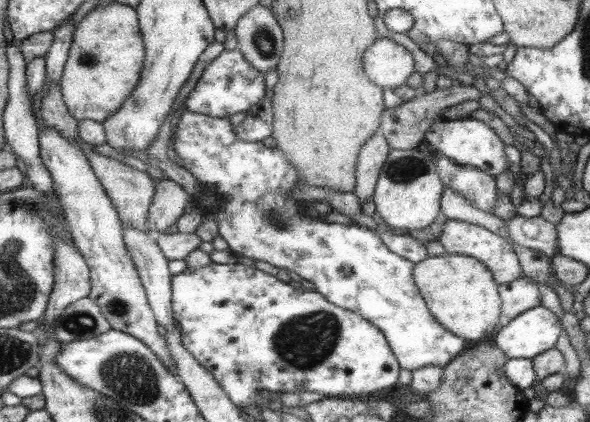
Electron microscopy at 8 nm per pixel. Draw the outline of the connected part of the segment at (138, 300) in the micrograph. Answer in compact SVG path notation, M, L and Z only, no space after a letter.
M44 125L40 126L40 157L44 167L48 167L53 182L53 191L66 218L68 231L80 254L91 267L91 293L101 313L108 319L110 328L135 335L164 362L168 371L176 374L173 358L167 349L165 336L158 333L159 321L148 302L147 291L138 268L132 262L124 242L124 223L115 203L107 194L106 188L92 171L88 156L75 140L68 140L58 131Z

